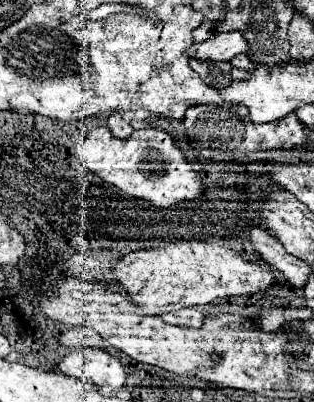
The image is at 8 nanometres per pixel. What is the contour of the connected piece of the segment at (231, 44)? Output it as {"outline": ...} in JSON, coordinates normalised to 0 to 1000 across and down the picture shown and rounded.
{"outline":[[[761,77],[685,82],[646,107],[602,117],[602,147],[672,147],[672,152],[736,152],[755,132],[787,132],[787,102]]]}

